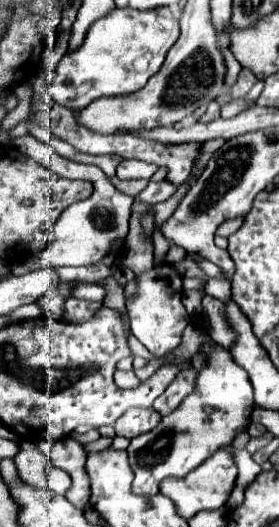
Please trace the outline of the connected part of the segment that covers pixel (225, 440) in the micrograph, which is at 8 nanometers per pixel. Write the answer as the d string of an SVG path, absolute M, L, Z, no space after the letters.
M213 340L201 344L199 352L205 356L205 364L197 370L195 390L147 434L131 440L127 454L135 472L133 490L139 496L151 496L159 490L159 482L165 476L185 476L211 458L219 448L231 444L239 432L245 432L251 422L253 398L247 372L235 364L231 352L223 356L223 348Z

